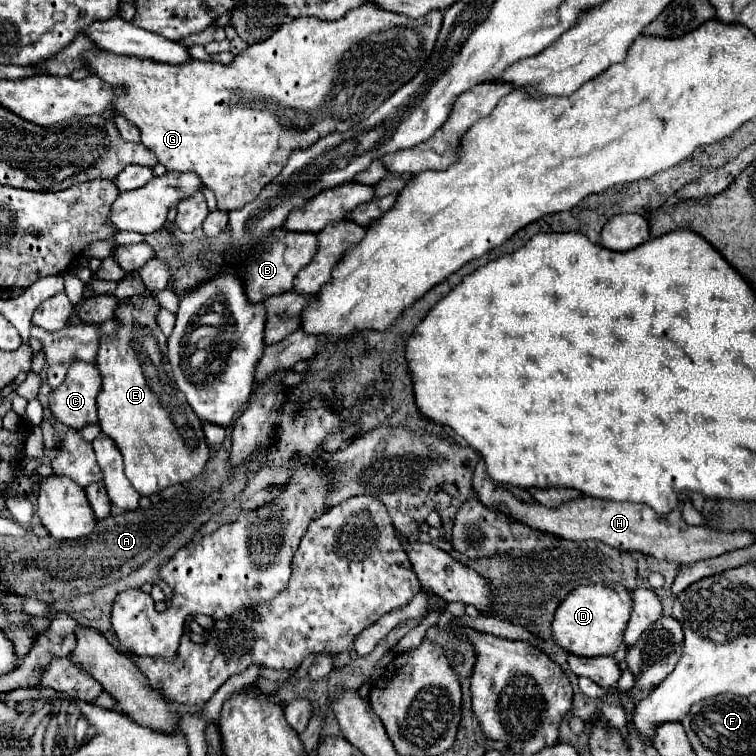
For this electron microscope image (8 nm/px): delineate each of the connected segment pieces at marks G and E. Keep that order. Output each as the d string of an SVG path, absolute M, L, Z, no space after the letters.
M364 3L336 21L312 17L292 19L270 39L238 53L228 65L194 59L194 63L178 63L178 67L174 67L98 49L86 51L84 63L98 73L102 81L124 89L112 103L112 109L138 127L140 143L156 155L158 163L166 165L168 171L196 173L204 185L214 191L218 209L232 211L254 201L258 191L280 175L286 159L290 159L290 151L310 147L310 143L316 143L322 135L348 131L368 119L370 113L426 65L440 25L440 11L430 11L414 21Z
M148 291L134 293L132 297L126 297L124 301L120 301L114 319L122 323L122 329L102 337L102 343L98 345L98 355L94 361L102 375L102 389L98 393L100 429L102 433L110 435L116 441L124 457L126 477L130 479L134 489L146 497L152 493L158 493L166 485L176 485L176 483L194 479L196 475L202 473L210 457L202 423L194 415L192 407L186 403L186 397L182 395L182 391L178 391L174 383L172 367L166 359L166 351L168 351L166 337L156 323L158 311L160 311L160 303Z

